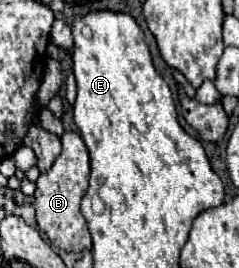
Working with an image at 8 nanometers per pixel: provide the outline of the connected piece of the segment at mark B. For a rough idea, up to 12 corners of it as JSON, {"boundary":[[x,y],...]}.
{"boundary":[[78,133],[36,181],[38,227],[64,251],[92,249],[80,213],[90,155]]}

